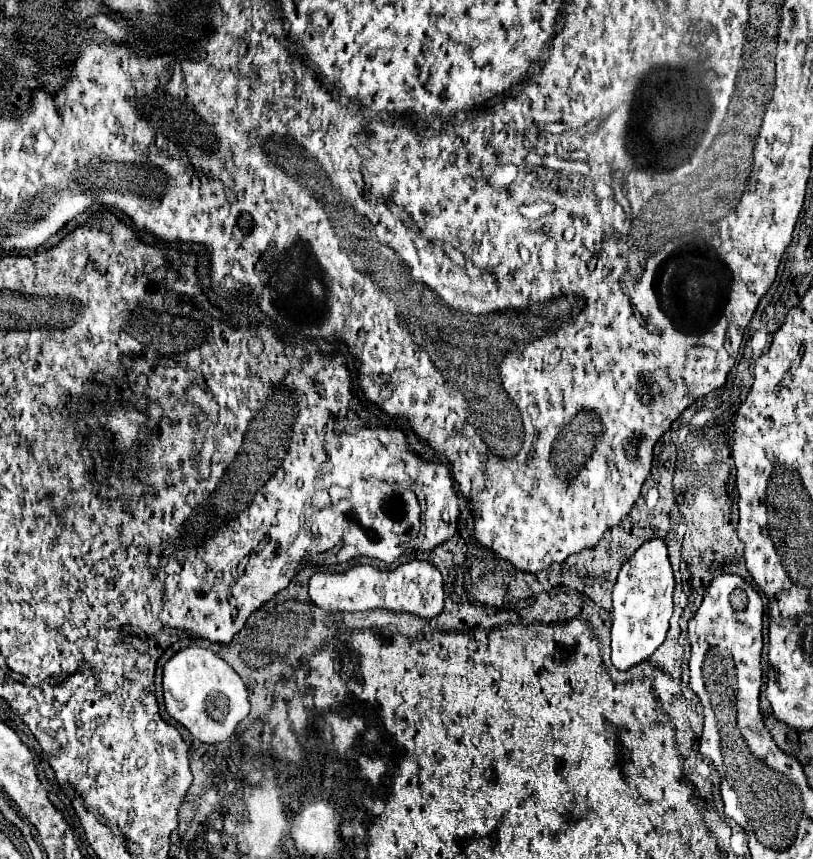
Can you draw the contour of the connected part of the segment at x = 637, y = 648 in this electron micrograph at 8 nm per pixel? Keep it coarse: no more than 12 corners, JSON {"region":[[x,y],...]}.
{"region":[[663,539],[629,557],[613,589],[611,663],[665,641],[673,569]]}

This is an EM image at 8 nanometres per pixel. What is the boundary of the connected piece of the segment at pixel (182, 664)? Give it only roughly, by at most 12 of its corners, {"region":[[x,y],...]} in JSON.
{"region":[[213,651],[163,667],[167,713],[201,743],[229,739],[247,689]]}

